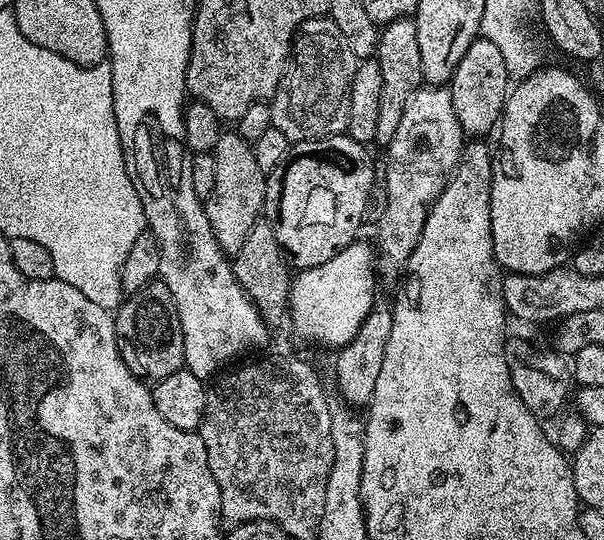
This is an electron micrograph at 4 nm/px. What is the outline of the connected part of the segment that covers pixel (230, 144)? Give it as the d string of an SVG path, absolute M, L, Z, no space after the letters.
M238 131L220 132L213 150L217 163L217 176L213 183L213 191L205 199L205 208L209 227L213 227L213 235L224 253L234 255L245 247L245 239L249 239L249 231L253 231L255 222L263 213L263 200L267 186L267 174L257 167L257 155L252 142L241 139Z

